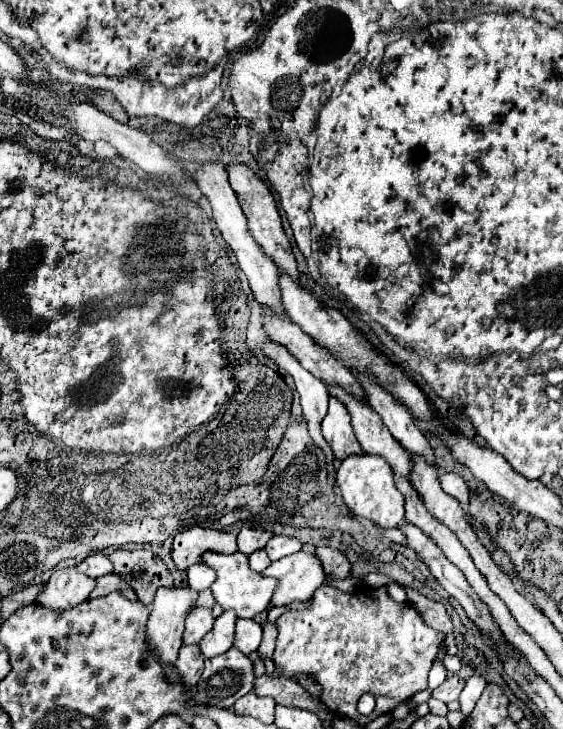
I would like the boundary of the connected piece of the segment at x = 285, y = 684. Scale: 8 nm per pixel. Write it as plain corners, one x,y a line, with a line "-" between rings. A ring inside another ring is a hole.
261,675
255,679
255,693
259,693
261,697
273,697
275,703
279,705
287,705
287,707
301,707
307,709
311,713
319,713
323,709
323,703
309,695
295,679
287,679
287,677
271,677
271,675

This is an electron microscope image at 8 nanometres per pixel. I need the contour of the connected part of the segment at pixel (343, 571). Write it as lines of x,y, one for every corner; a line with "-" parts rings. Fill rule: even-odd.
317,547
315,555
319,557
323,569
327,575
333,575
337,579
345,579
351,571
351,563
347,561
347,557
343,553
339,553
339,549
331,549
331,547

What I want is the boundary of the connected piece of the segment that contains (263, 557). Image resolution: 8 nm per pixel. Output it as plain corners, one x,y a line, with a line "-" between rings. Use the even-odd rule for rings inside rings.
261,549
261,551
255,551
255,553
249,557
249,565
251,565
253,571
261,573
265,567
269,567
269,557
267,557
267,553
265,553
263,549

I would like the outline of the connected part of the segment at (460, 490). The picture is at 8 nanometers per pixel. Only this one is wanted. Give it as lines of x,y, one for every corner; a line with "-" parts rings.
441,473
441,487
445,493
449,493
451,497
455,497
461,505
469,503
469,489
467,489
467,483
455,475
455,473

